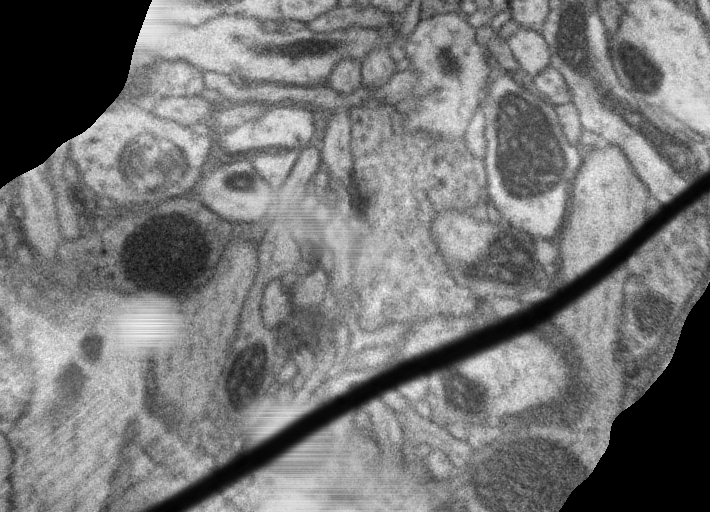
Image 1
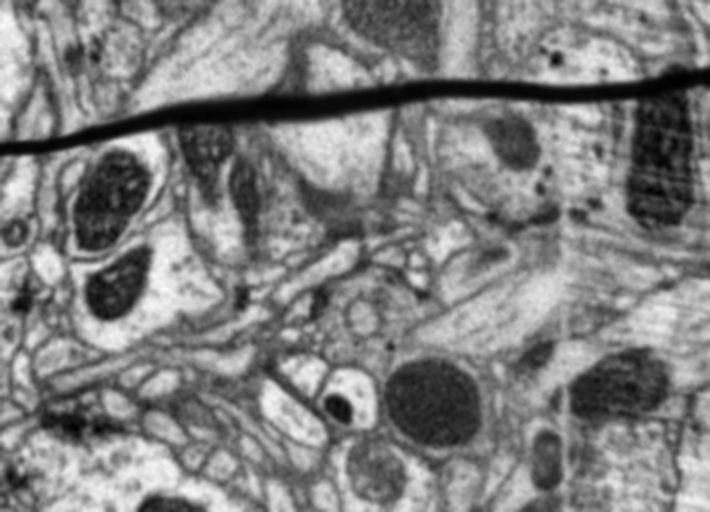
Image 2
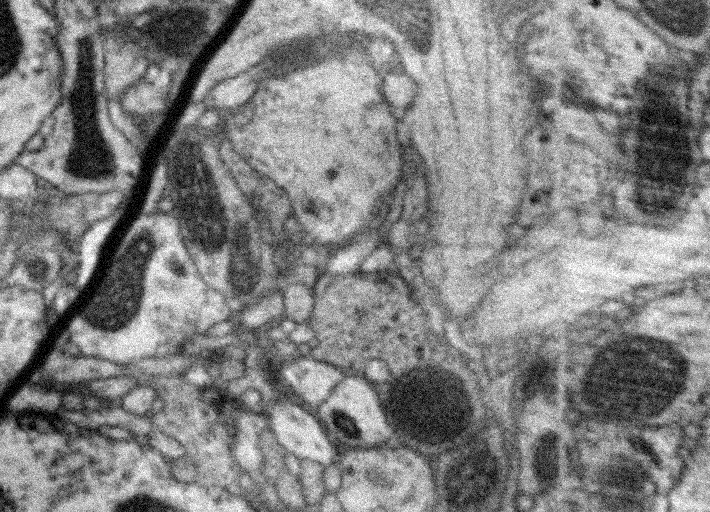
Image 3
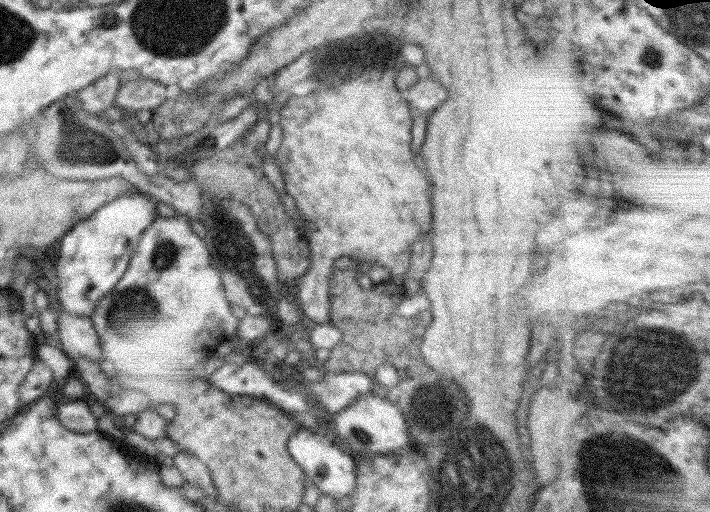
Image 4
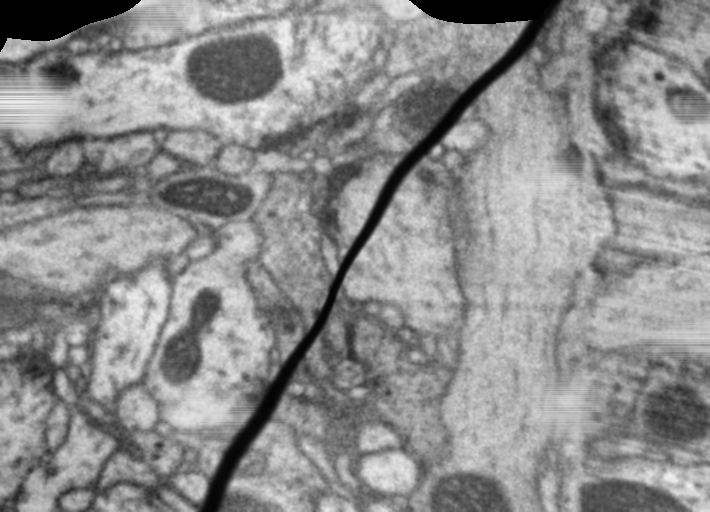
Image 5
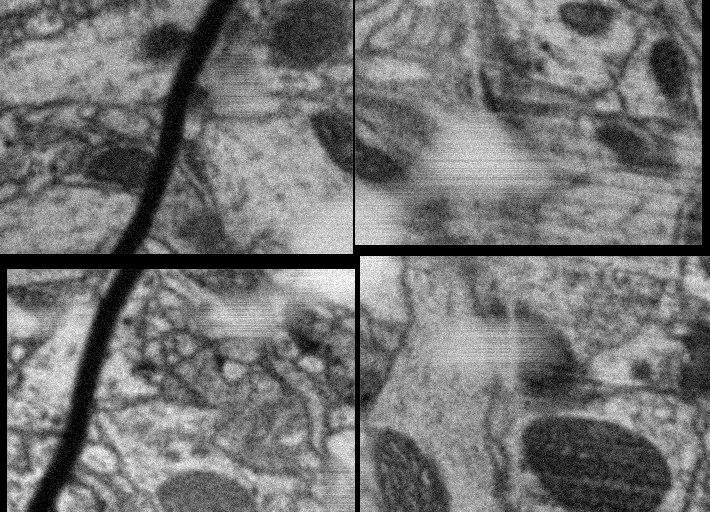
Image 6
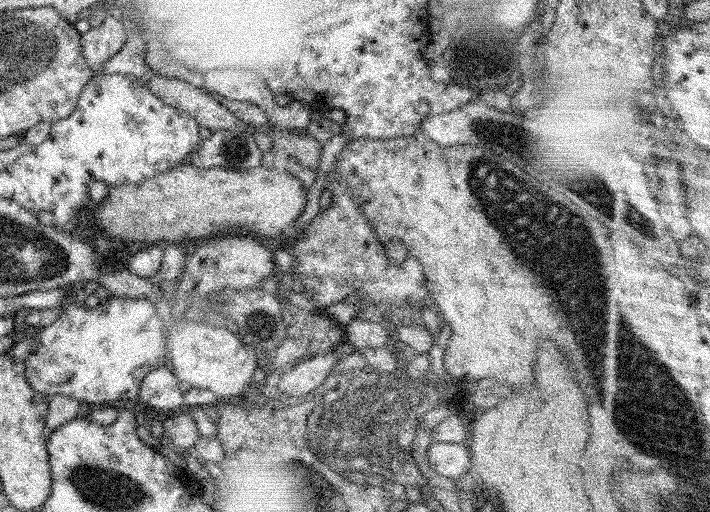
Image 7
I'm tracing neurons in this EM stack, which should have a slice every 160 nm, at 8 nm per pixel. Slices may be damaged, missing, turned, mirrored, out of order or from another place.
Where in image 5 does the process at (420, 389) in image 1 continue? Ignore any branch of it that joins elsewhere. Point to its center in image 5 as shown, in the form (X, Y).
(467, 136)

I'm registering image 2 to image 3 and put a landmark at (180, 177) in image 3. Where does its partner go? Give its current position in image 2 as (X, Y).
(197, 166)

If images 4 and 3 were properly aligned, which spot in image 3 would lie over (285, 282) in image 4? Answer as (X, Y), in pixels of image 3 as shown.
(273, 274)

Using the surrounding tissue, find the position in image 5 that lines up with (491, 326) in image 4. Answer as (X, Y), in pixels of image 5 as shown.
(507, 375)

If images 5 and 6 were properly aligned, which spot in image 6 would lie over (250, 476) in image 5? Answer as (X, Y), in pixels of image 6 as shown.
(204, 464)

